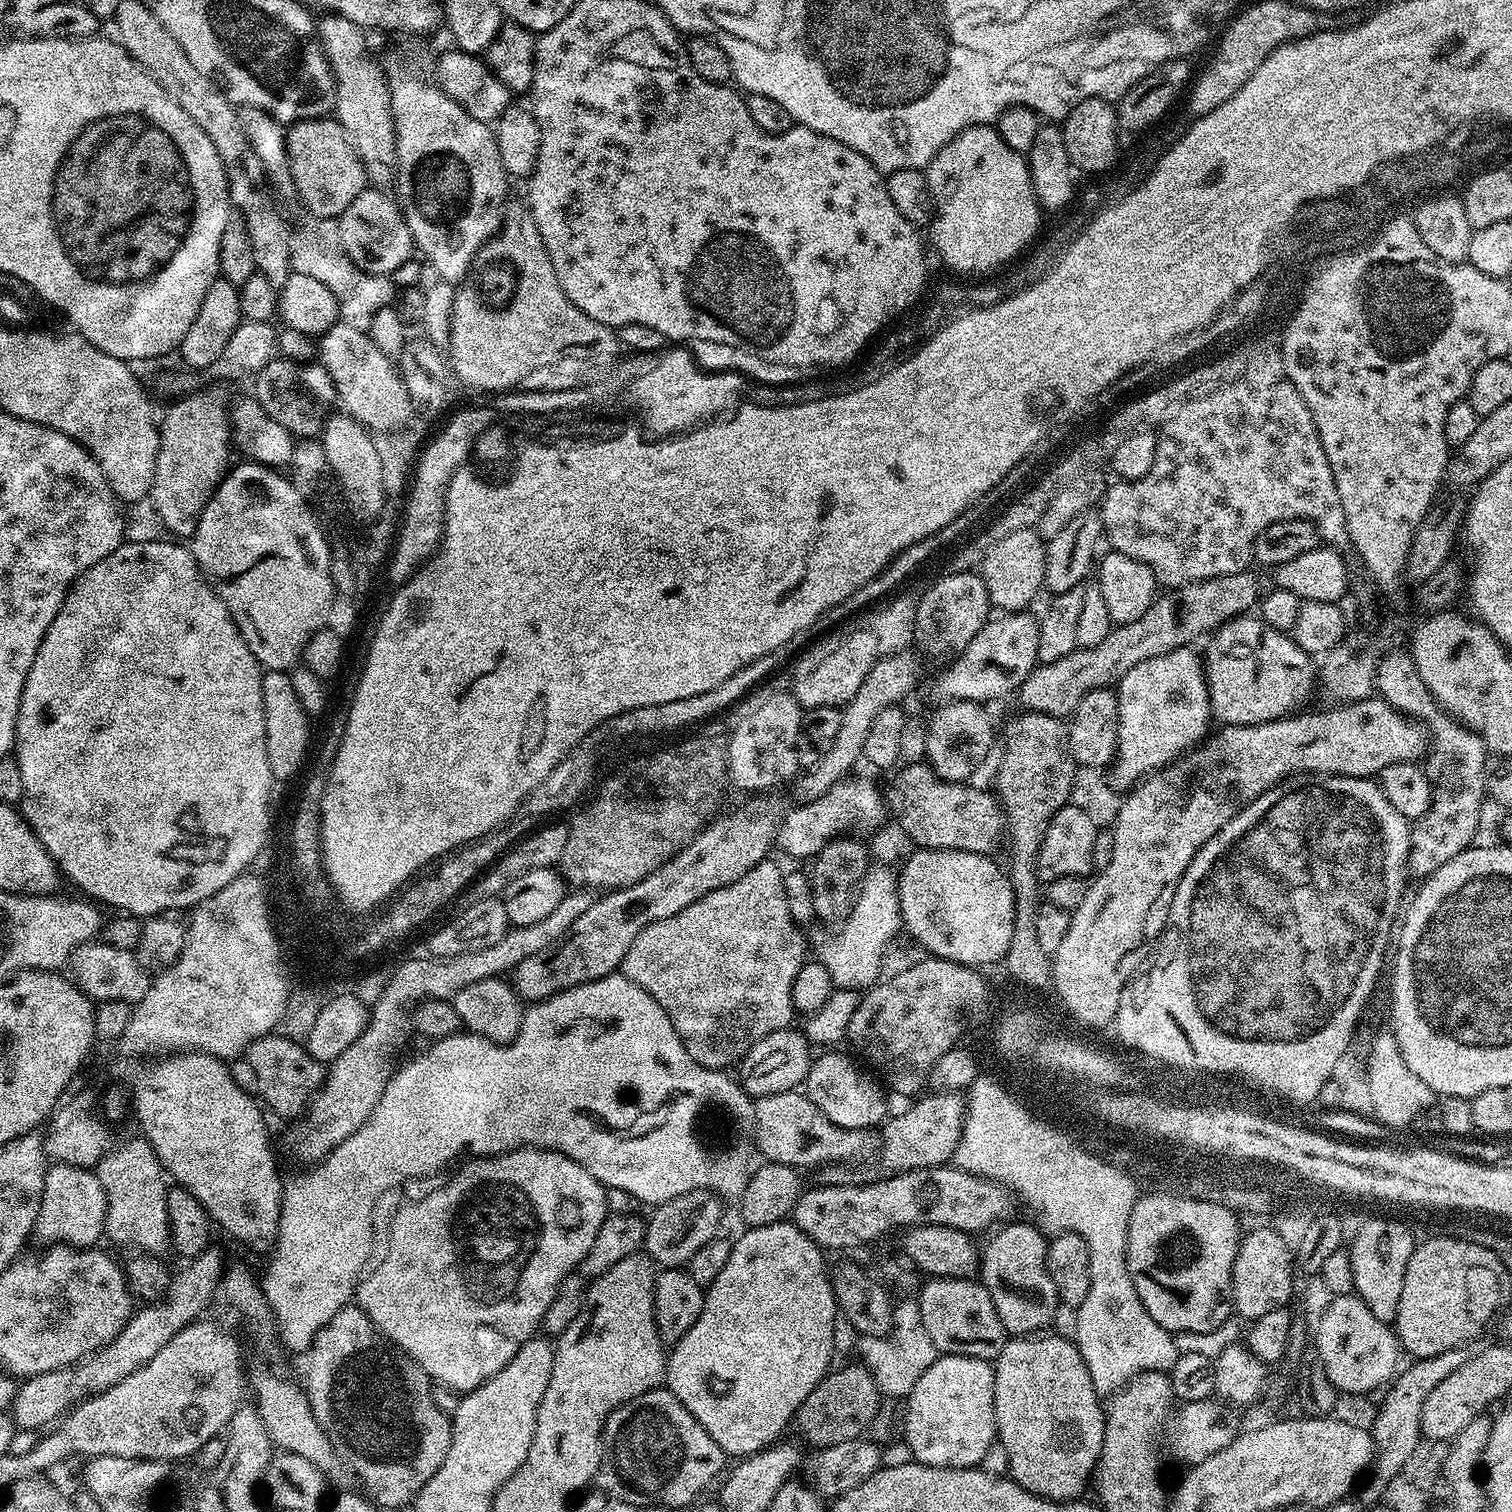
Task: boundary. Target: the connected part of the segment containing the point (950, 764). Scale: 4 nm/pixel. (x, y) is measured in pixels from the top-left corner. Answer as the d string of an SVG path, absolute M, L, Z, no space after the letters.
M949 700L939 705L933 716L928 720L928 741L926 742L926 750L928 751L926 760L932 765L932 769L938 774L938 778L949 780L955 784L963 784L971 781L974 770L978 766L978 762L982 762L982 758L986 758L986 754L990 754L990 750L994 747L995 736L998 732L992 729L992 716L987 712L983 703L975 700Z

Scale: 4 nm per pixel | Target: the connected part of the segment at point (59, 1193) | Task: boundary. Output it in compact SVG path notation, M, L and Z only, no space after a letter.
M57 1163L44 1175L44 1193L36 1219L35 1239L40 1239L44 1246L68 1244L71 1248L91 1248L99 1236L105 1235L104 1215L107 1209L108 1199L93 1169Z

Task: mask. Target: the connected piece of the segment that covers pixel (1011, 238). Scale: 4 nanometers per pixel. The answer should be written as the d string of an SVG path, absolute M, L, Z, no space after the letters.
M975 124L973 128L958 132L951 142L936 151L926 175L934 205L930 225L932 244L946 267L956 272L988 272L1014 259L1024 247L1027 249L1037 239L1042 209L1032 185L1032 170L1028 167L1025 153L1010 150L995 127Z

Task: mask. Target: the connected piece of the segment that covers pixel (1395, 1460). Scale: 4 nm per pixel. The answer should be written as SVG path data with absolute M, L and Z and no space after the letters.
M1460 1345L1455 1347L1454 1350L1443 1351L1442 1354L1432 1355L1430 1358L1416 1360L1412 1362L1412 1366L1404 1369L1395 1377L1395 1380L1389 1385L1389 1388L1385 1391L1385 1398L1374 1418L1373 1424L1370 1424L1370 1431L1372 1433L1373 1449L1375 1454L1373 1455L1373 1465L1370 1469L1369 1476L1365 1479L1366 1484L1359 1489L1360 1496L1359 1501L1369 1506L1378 1504L1384 1497L1384 1492L1388 1483L1392 1481L1392 1478L1401 1475L1403 1468L1406 1464L1406 1459L1410 1458L1411 1451L1417 1446L1417 1442L1422 1438L1420 1431L1422 1402L1429 1397L1430 1391L1434 1390L1435 1386L1438 1386L1439 1382L1442 1382L1447 1375L1454 1374L1455 1370L1464 1366L1466 1362L1474 1354L1474 1350L1471 1345Z

